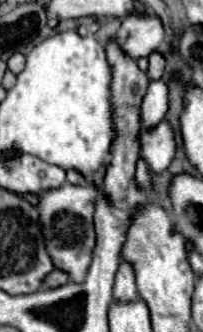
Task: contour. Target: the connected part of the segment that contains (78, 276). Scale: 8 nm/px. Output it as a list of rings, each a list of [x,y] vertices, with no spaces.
[[[66,182],[60,188],[42,190],[38,192],[38,196],[40,196],[38,216],[40,216],[42,236],[44,236],[46,252],[54,262],[54,268],[66,272],[72,282],[84,282],[96,246],[92,214],[94,214],[94,200],[98,192],[88,186],[74,186]]]

